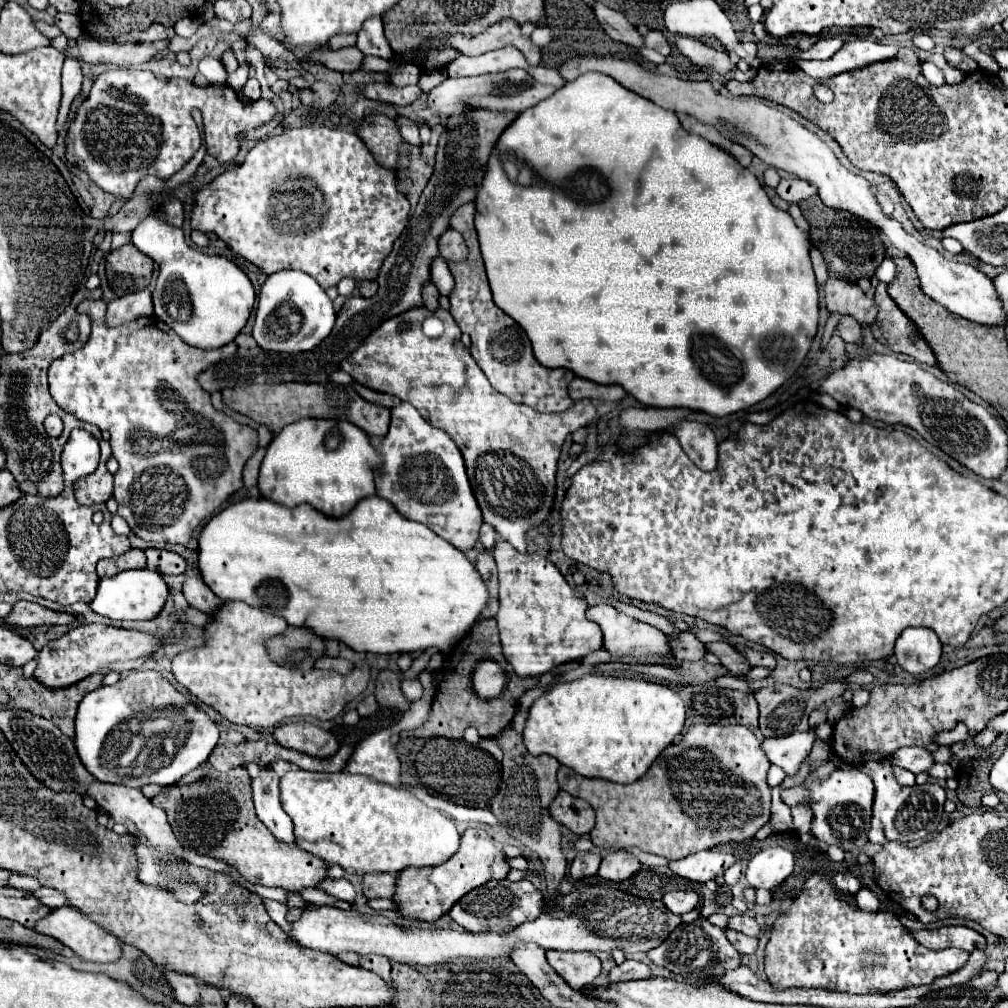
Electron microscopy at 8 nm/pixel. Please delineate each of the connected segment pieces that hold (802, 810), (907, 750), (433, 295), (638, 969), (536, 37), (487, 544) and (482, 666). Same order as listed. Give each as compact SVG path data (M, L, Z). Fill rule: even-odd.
M807 803L795 805L791 807L791 815L793 815L793 829L797 833L809 833L811 827L811 809Z
M901 747L901 749L897 749L897 753L891 753L889 761L893 765L909 769L915 775L921 771L927 771L933 765L931 753L923 747Z
M433 283L423 287L423 305L429 311L437 311L439 309L439 291L437 291L437 287Z
M623 961L621 965L615 965L609 975L607 983L619 983L619 981L633 981L633 979L647 979L651 977L651 971L645 963L639 961Z
M537 27L537 29L531 33L531 39L533 39L533 43L535 43L535 45L545 47L545 45L553 39L553 33L551 33L551 29L549 29L549 27Z
M481 525L481 533L479 533L479 541L483 543L485 549L493 549L495 545L495 529L491 525Z
M491 659L479 661L477 667L473 669L471 687L473 693L477 693L477 697L485 697L485 699L497 697L505 689L505 683L507 683L505 669Z

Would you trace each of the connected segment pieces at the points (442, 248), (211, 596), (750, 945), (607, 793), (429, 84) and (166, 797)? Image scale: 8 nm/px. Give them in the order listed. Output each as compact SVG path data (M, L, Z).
M447 229L443 233L443 237L439 239L439 255L447 263L465 261L465 257L467 257L467 245L465 245L461 233L457 233L453 229Z
M189 577L183 583L183 595L187 599L187 603L207 615L215 615L215 611L221 607L223 601L219 601L215 597L215 593L203 583L201 577Z
M727 931L729 943L733 943L735 949L739 949L741 955L751 955L757 951L757 937L747 937L737 931Z
M691 725L689 731L673 745L669 745L651 769L639 781L631 785L609 783L601 779L587 779L569 767L561 767L557 773L559 787L569 795L581 797L597 813L597 825L591 831L591 841L599 849L625 849L639 847L647 853L667 857L677 861L689 857L697 851L711 849L725 843L745 843L755 837L755 833L771 817L771 787L767 785L769 759L761 751L757 737L743 725Z
M433 69L433 71L423 71L419 77L419 87L423 89L423 93L429 93L431 89L435 89L443 79L447 77L445 69Z
M235 767L227 773L219 773L209 781L203 777L191 785L171 785L151 799L153 805L165 809L169 823L183 843L199 853L209 853L215 859L227 861L245 879L265 887L283 887L299 891L303 887L315 887L325 879L325 863L307 863L307 853L277 841L255 815L251 777L245 767Z

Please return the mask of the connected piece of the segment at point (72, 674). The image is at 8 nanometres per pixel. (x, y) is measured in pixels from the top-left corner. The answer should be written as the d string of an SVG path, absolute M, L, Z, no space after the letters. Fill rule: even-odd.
M83 623L69 633L49 641L41 651L37 651L37 667L35 667L35 679L41 681L41 685L51 689L63 689L69 687L93 673L107 675L109 671L123 673L133 671L145 663L147 657L157 653L165 643L165 637L143 633L143 631L129 631L129 629L117 629L107 627L99 623Z

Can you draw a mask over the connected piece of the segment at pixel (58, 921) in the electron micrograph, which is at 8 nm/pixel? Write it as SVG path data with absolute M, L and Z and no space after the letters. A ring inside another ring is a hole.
M63 905L61 909L53 909L47 917L43 917L41 921L37 921L37 925L33 927L37 933L49 935L57 941L61 941L65 947L69 947L75 955L87 959L87 961L95 961L95 963L107 963L107 961L117 961L121 957L121 943L115 935L111 935L109 931L101 929L97 923L89 921L83 913L75 911L69 905Z

